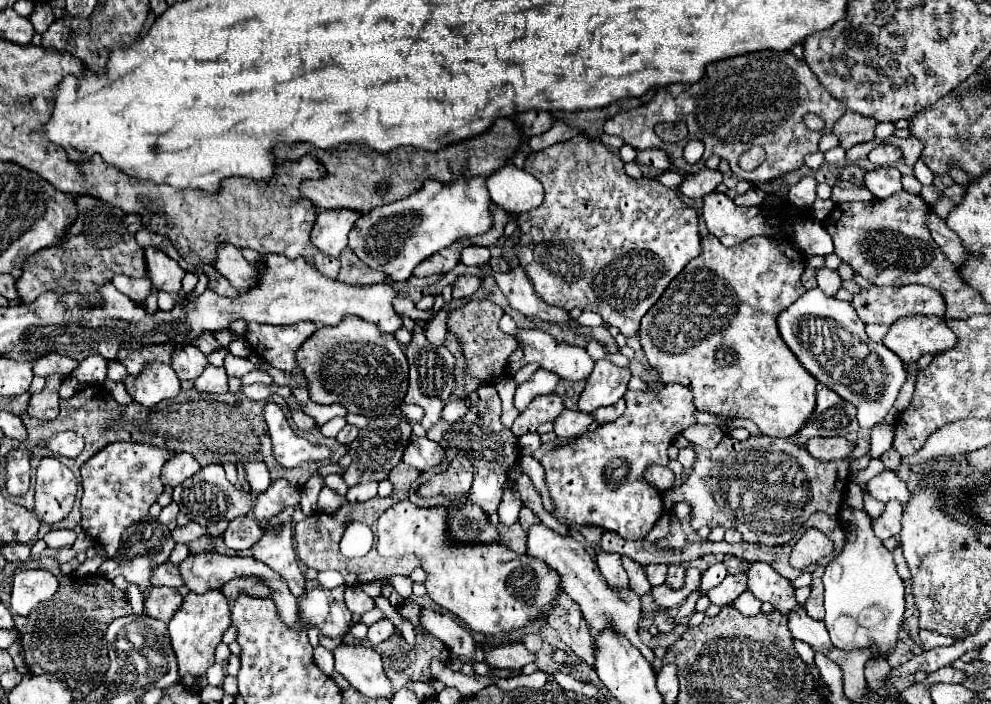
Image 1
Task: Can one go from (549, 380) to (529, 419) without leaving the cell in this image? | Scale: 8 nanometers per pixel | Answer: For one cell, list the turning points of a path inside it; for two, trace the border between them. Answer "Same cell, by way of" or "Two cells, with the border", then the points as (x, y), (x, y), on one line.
Two cells, with the border (520, 414), (523, 411), (525, 411), (525, 409), (529, 406), (529, 403), (535, 397), (555, 392)

